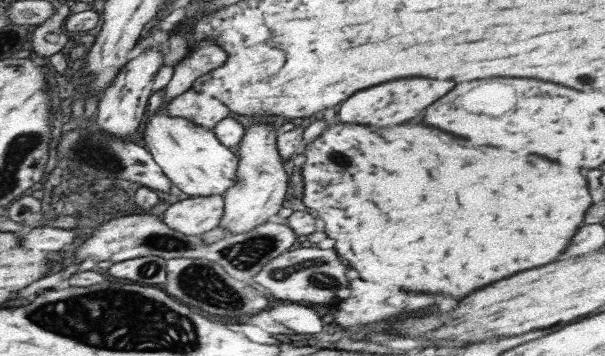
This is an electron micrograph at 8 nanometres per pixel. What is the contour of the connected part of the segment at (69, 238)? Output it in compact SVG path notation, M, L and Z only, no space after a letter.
M43 226L43 228L33 228L29 234L21 236L21 246L55 252L55 250L63 250L65 246L73 244L75 240L77 240L77 232L73 229L61 230L61 228Z

